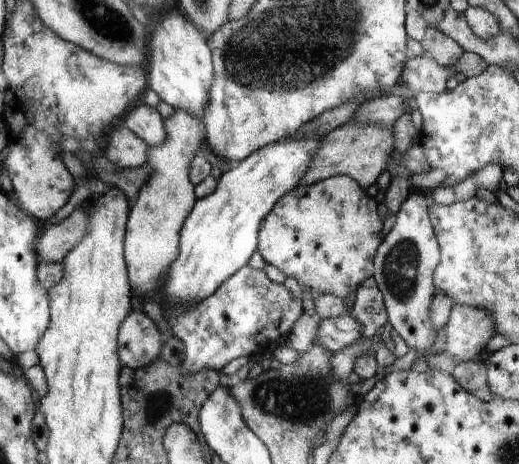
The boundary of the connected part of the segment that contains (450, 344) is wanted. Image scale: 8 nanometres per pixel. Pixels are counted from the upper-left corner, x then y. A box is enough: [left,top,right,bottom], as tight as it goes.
[446,304,498,362]

